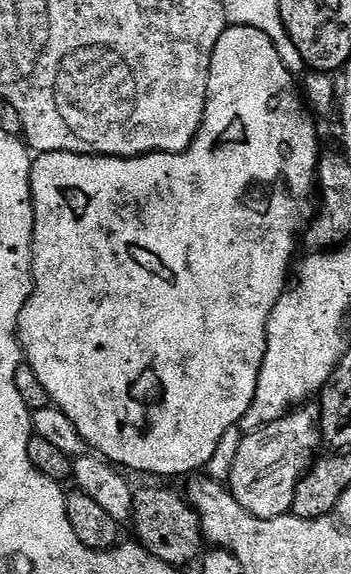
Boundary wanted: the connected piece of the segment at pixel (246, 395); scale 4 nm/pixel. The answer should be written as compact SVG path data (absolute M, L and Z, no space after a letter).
M230 24L230 25L227 25L227 27L226 27L226 31L225 31L225 32L224 32L224 33L222 33L222 35L221 35L221 36L220 36L220 40L219 40L219 41L218 41L218 43L217 43L217 44L216 44L216 48L215 48L215 49L214 49L214 51L213 51L213 52L212 52L212 64L211 64L211 65L210 65L210 75L209 75L209 76L208 76L208 96L207 96L207 97L206 97L206 107L205 107L205 108L204 108L204 116L203 116L203 117L202 117L202 123L201 123L201 124L200 124L200 128L199 128L199 129L198 129L198 131L197 131L197 132L196 132L196 136L195 136L195 137L194 137L194 139L193 139L193 140L192 140L192 144L191 144L191 145L190 145L190 147L188 147L188 148L187 148L187 150L185 150L185 151L184 151L184 152L180 152L180 153L179 153L179 154L141 154L141 155L140 155L140 156L139 156L139 157L138 157L138 158L110 158L110 157L108 157L108 156L107 156L107 154L74 154L74 153L72 153L72 151L71 151L71 150L53 150L53 152L52 152L52 153L50 153L50 154L44 154L44 153L39 153L39 154L38 154L38 155L37 155L37 157L35 157L35 158L34 158L34 159L33 159L33 161L31 161L31 163L30 163L30 168L29 168L29 171L28 171L28 181L29 181L29 182L30 182L30 184L31 184L31 200L32 200L32 202L33 202L33 204L34 204L34 234L33 234L33 235L32 235L32 236L31 236L31 276L32 276L32 278L33 278L33 280L34 280L34 287L33 287L33 288L32 288L32 290L31 290L31 296L30 296L30 298L29 298L29 299L28 299L28 300L27 300L27 302L26 302L26 303L25 303L25 304L24 304L24 306L23 306L23 310L22 310L22 311L21 311L21 312L20 312L20 314L19 314L19 318L18 318L18 331L17 331L17 335L18 335L18 345L19 345L19 346L21 346L21 348L22 348L22 353L23 353L23 355L24 355L24 362L25 362L25 363L26 363L26 364L28 364L28 365L30 365L30 366L31 366L31 368L32 368L32 372L33 372L33 373L34 373L34 376L35 376L35 378L36 378L36 380L38 380L38 381L39 381L39 384L41 384L41 385L42 385L42 386L43 386L43 388L44 388L44 392L46 392L46 393L47 393L47 396L48 396L48 398L49 398L49 401L50 401L50 402L51 402L51 403L53 403L53 405L54 405L54 406L55 406L55 407L57 407L57 409L58 409L58 410L59 410L59 411L60 411L60 413L61 413L61 414L63 414L63 415L64 415L64 416L68 416L68 420L69 420L69 421L70 421L70 423L72 423L72 424L73 424L73 426L74 426L74 434L75 434L75 435L77 435L77 437L79 437L79 436L80 436L80 437L82 437L82 438L83 438L83 440L84 440L84 441L86 441L86 442L87 442L87 444L88 444L88 445L90 445L90 446L91 446L91 448L89 448L89 449L90 449L90 450L91 450L91 451L94 451L94 452L97 452L97 453L98 453L98 454L99 454L99 455L101 455L101 457L102 457L102 458L103 458L103 459L105 459L105 461L106 461L106 462L108 462L108 463L111 463L111 464L113 464L113 465L114 465L114 466L115 466L115 467L118 467L118 468L124 468L124 467L122 467L122 466L127 466L127 468L128 468L128 469L130 469L130 470L139 470L139 472L140 472L140 473L142 473L142 474L159 474L159 476L160 476L160 477L162 477L162 478L174 478L174 477L176 477L176 476L177 476L177 474L186 474L186 475L185 475L185 476L190 476L190 475L193 475L193 474L194 474L194 473L195 473L195 472L198 472L198 471L201 471L201 470L202 470L202 469L203 469L203 468L205 468L205 467L206 467L206 465L207 465L207 464L208 464L208 460L212 460L212 456L213 456L213 454L215 454L215 452L216 452L216 444L220 444L220 439L222 439L222 438L223 438L223 437L224 437L224 432L228 432L228 428L232 428L232 427L233 427L233 426L238 426L238 425L239 425L239 422L240 422L240 420L241 420L241 418L242 418L242 417L243 417L243 416L244 416L244 414L245 414L245 413L246 413L246 412L248 412L248 408L249 408L249 406L250 406L250 405L251 405L251 404L252 404L252 402L253 402L253 397L254 397L254 396L256 396L256 386L257 386L257 376L258 376L258 372L259 372L259 370L260 370L260 368L261 368L261 364L262 364L262 360L263 360L263 358L264 358L264 356L265 356L265 344L266 344L266 329L267 329L267 328L268 328L268 320L269 320L269 319L270 319L270 313L271 313L271 312L272 312L272 308L273 308L273 307L274 307L274 306L275 306L275 305L276 305L276 304L277 304L277 303L278 303L278 300L279 300L279 298L280 298L280 296L281 296L281 295L282 295L282 294L283 294L283 293L284 293L284 291L286 291L286 289L287 289L287 288L288 288L288 281L287 281L287 282L286 282L286 277L288 277L288 276L289 276L289 274L290 274L290 277L291 277L291 274L292 274L292 266L291 266L291 270L290 270L290 261L292 261L292 260L293 260L293 258L294 258L294 249L296 249L296 248L297 248L297 246L298 246L298 242L299 242L299 246L300 246L300 235L301 235L301 234L302 234L302 233L303 233L303 230L304 230L304 227L305 227L305 226L306 226L306 225L307 225L307 222L308 222L308 219L309 219L309 218L310 218L310 217L311 217L311 214L312 214L312 202L311 202L311 206L310 206L310 197L312 197L312 196L313 196L313 194L314 194L314 197L315 197L315 194L316 194L316 171L317 171L317 169L318 169L318 159L319 159L319 157L320 157L320 149L319 149L319 150L318 150L318 130L317 130L317 128L316 128L316 127L314 127L314 122L313 122L313 120L314 120L314 121L315 121L315 119L314 119L314 118L313 118L313 117L311 117L311 115L310 115L310 114L309 114L309 113L308 113L308 106L307 106L307 103L306 103L306 102L305 102L305 101L304 101L304 98L303 98L303 95L302 95L302 94L301 94L301 93L300 93L300 90L299 90L299 87L298 87L298 86L297 86L297 85L296 85L296 87L294 87L294 78L293 78L293 76L292 76L292 75L290 75L290 74L293 74L293 73L292 73L292 70L291 70L291 67L289 67L289 66L287 66L287 65L286 65L286 62L285 62L285 61L284 61L284 60L283 60L283 58L282 58L282 57L281 57L281 56L280 56L280 52L279 52L279 51L278 51L278 50L277 50L277 49L276 49L276 47L275 47L275 46L274 46L274 42L273 42L273 41L272 41L272 40L271 40L271 38L269 38L269 37L268 37L268 36L264 36L264 32L260 32L260 31L259 31L259 30L257 30L257 29L256 29L256 28L248 28L248 27L247 27L247 26L236 26L236 25L233 25L233 24Z

